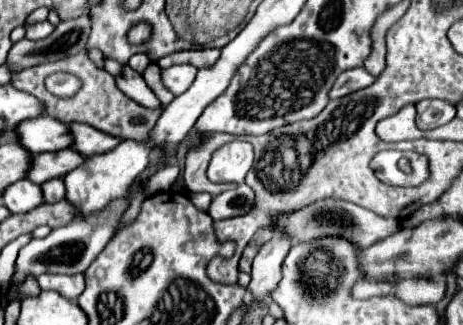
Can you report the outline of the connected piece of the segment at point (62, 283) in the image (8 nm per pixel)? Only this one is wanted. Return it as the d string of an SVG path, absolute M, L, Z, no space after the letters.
M45 273L41 277L37 277L37 283L41 287L41 291L57 291L61 293L61 297L69 299L69 301L77 301L77 297L83 293L85 281L83 281L83 273L75 273L75 275L51 275Z

